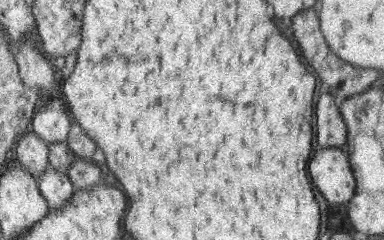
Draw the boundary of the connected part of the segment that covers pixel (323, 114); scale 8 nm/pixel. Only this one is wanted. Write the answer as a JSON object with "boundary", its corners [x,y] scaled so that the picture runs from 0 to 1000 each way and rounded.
{"boundary":[[[841,371],[828,408],[826,596],[841,617],[904,617],[909,529],[888,479],[870,396]]]}

